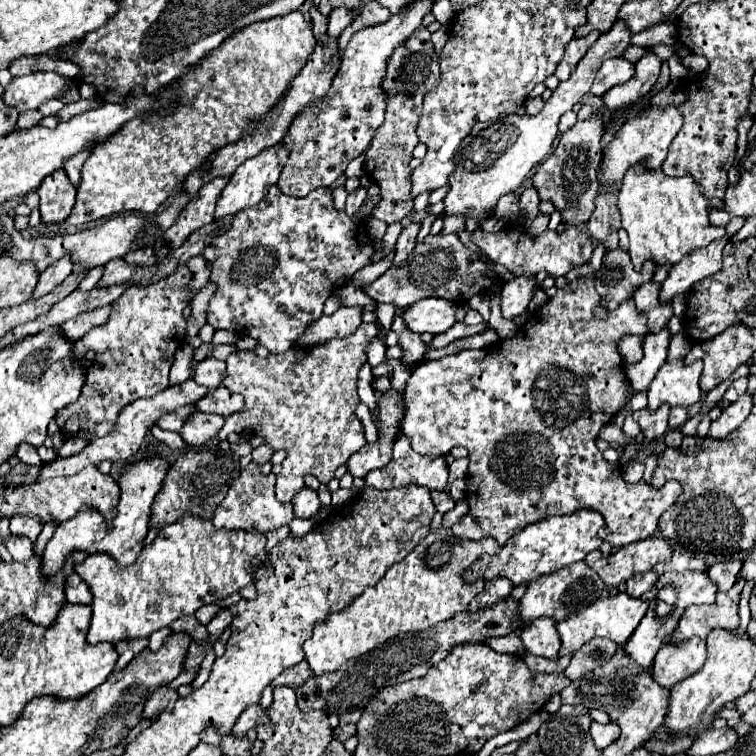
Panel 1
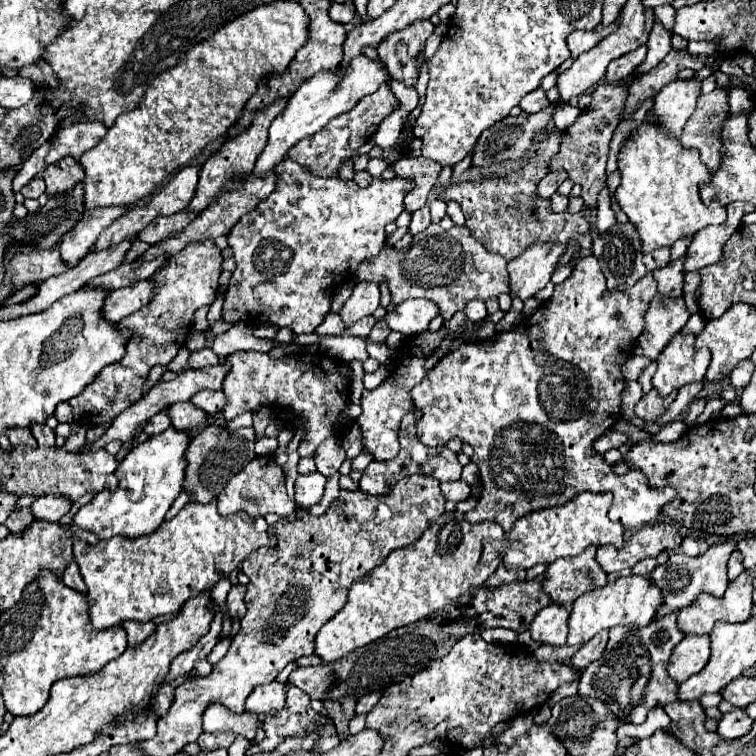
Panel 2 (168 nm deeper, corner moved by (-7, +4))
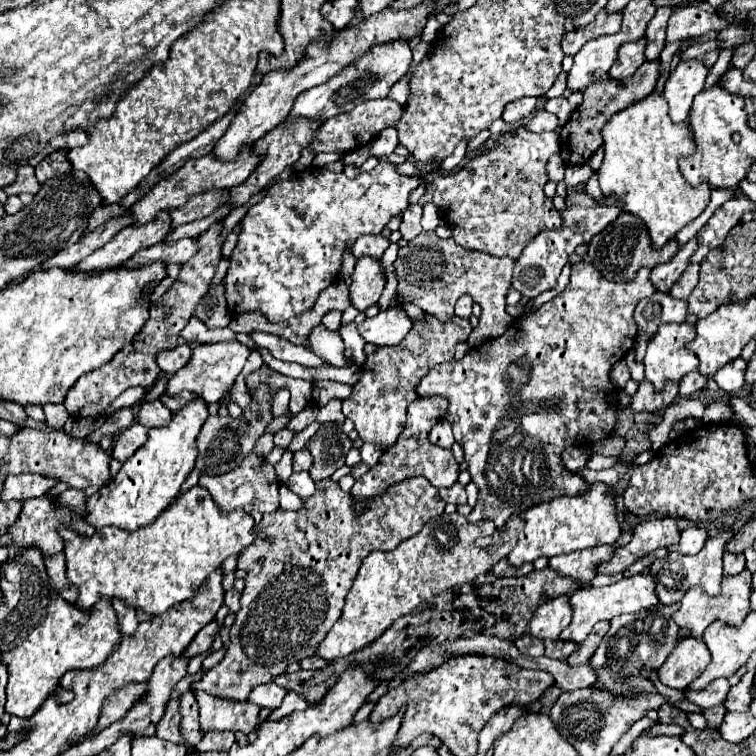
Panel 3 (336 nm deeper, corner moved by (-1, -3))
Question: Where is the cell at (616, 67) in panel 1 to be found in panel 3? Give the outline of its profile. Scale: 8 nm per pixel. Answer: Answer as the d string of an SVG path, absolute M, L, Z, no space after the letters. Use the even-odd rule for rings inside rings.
M644 37L640 41L634 41L634 43L624 43L618 49L618 57L616 57L608 75L612 79L626 79L626 77L634 75L638 65L646 61L644 49L646 49L646 39Z

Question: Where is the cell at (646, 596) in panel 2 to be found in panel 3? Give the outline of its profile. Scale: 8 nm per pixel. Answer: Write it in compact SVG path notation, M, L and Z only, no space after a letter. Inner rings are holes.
M640 573L634 577L622 577L618 583L608 585L608 587L584 587L584 589L576 589L576 593L572 593L570 597L572 609L574 609L574 617L572 623L560 633L560 637L564 641L576 641L582 643L584 637L590 633L590 629L594 627L594 623L604 621L604 619L612 619L616 615L622 613L636 613L642 609L650 609L654 605L658 605L658 597L654 591L654 581L650 573Z

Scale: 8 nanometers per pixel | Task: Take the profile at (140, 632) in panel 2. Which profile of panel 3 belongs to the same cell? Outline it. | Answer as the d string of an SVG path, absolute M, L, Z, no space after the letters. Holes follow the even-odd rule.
M126 609L126 615L124 615L122 623L120 623L120 627L122 627L122 633L124 633L124 635L128 635L128 633L134 633L136 625L138 625L136 613L132 613L132 609Z

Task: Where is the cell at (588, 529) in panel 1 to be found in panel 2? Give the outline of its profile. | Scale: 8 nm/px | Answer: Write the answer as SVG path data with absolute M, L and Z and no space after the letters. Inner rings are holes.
M582 492L564 506L526 514L505 535L502 564L508 570L528 570L536 564L552 564L554 560L564 556L578 556L588 546L602 546L602 544L622 546L624 530L620 524L608 518L610 502L612 494Z

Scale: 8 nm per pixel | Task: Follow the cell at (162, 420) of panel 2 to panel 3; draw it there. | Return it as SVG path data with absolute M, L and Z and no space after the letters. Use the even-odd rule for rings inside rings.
M132 423L126 431L122 431L112 447L112 459L124 463L138 447L144 445L148 437L148 429L144 425L138 425L138 423Z

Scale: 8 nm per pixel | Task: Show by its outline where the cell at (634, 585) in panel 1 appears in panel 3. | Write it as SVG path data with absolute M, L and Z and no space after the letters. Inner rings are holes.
M646 555L642 559L638 559L636 563L632 563L626 571L624 571L624 577L632 577L632 575L638 575L638 573L646 573L650 569L650 563L652 563L652 555Z

